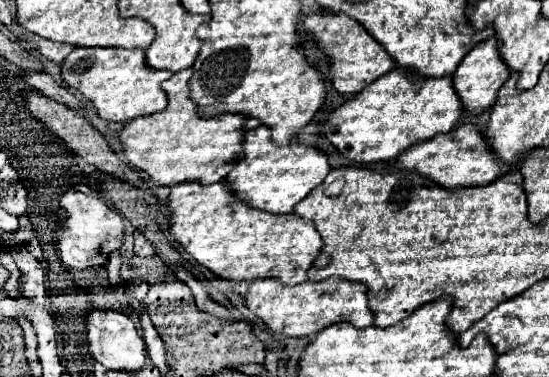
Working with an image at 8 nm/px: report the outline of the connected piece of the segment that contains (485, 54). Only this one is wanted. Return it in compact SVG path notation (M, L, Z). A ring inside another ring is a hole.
M490 37L488 41L482 41L476 49L472 49L462 59L462 63L458 65L458 69L452 75L452 85L462 101L462 109L474 117L474 115L480 115L482 111L486 111L494 105L496 93L506 83L508 77L510 77L510 71L506 69L506 63L500 59L498 45L494 43L494 37Z

